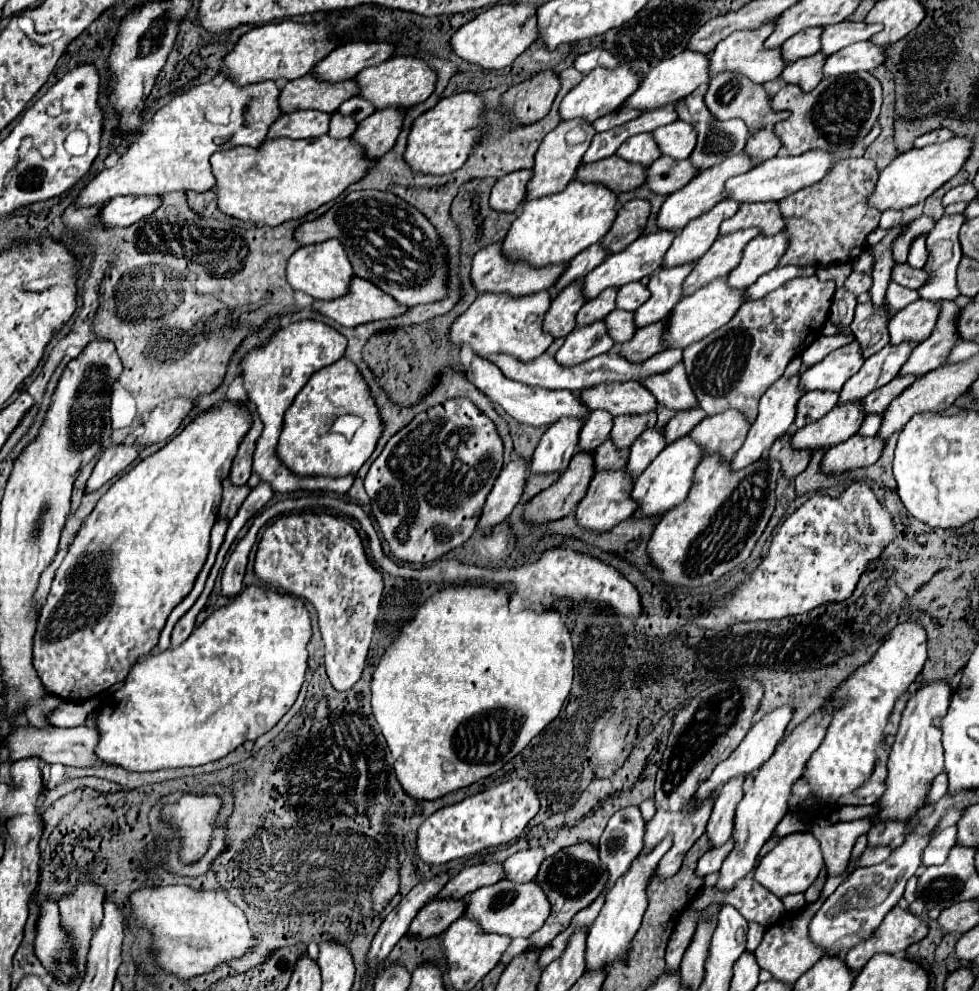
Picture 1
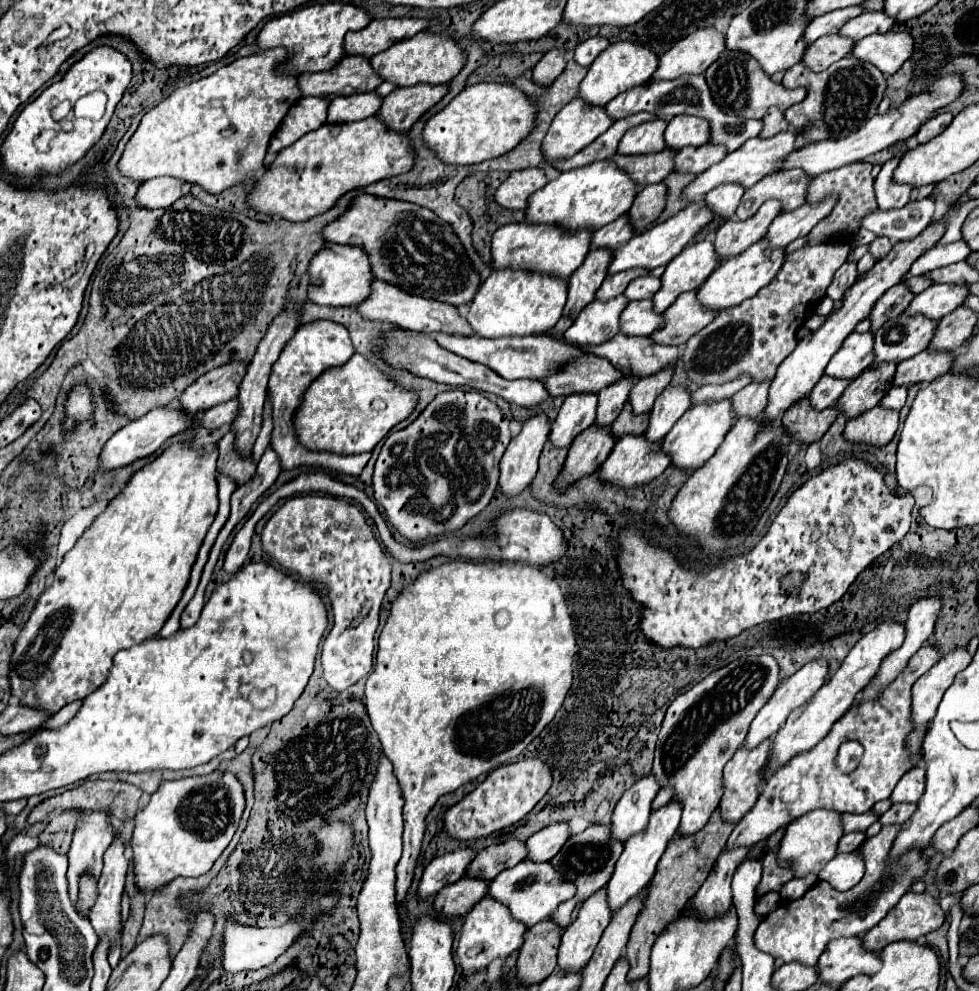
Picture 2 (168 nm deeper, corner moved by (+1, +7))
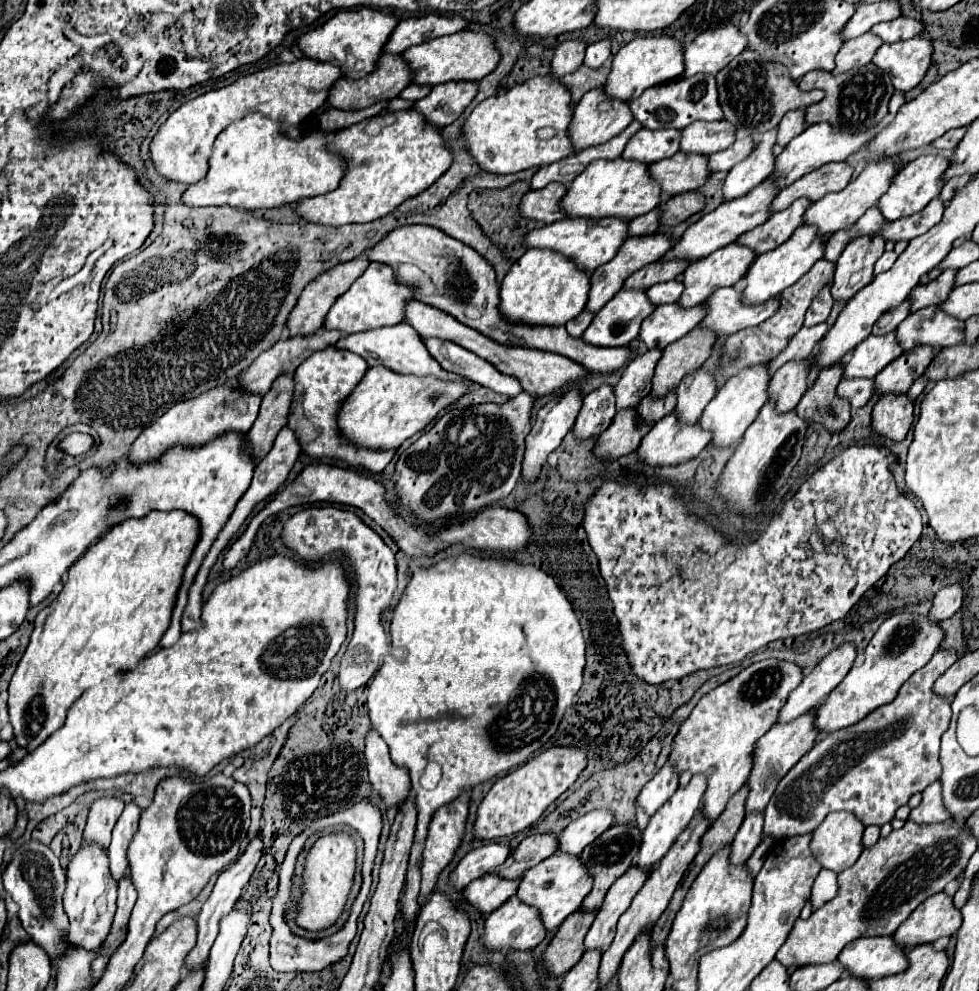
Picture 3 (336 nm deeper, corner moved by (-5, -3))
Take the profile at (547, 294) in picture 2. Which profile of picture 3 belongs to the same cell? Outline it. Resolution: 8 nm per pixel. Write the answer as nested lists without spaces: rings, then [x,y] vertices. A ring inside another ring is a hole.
[[[527,249],[527,253],[513,263],[501,283],[499,309],[515,323],[565,325],[585,309],[589,287],[589,273],[579,269],[573,259],[551,249]]]

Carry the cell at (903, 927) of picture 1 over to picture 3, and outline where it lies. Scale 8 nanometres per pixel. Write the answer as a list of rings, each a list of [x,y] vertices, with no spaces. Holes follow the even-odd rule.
[[[937,893],[923,901],[905,923],[895,931],[895,939],[903,947],[933,943],[939,937],[951,937],[961,927],[961,911],[953,905],[953,897]]]

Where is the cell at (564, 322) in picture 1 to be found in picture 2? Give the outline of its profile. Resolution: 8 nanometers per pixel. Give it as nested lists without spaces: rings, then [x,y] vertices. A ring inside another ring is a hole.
[[[591,249],[587,253],[583,265],[567,279],[567,303],[563,315],[575,321],[581,309],[595,299],[595,291],[607,277],[611,253],[611,249]]]

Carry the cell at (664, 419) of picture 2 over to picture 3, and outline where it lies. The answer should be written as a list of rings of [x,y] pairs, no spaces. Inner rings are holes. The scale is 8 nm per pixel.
[[[703,369],[685,375],[677,387],[677,407],[681,423],[695,423],[707,403],[717,395],[715,375]]]

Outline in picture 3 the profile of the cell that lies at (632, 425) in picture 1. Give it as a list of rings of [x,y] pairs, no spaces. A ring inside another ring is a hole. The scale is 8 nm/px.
[[[695,327],[693,331],[689,331],[689,335],[683,335],[679,341],[663,349],[663,357],[659,359],[655,369],[651,395],[665,395],[673,387],[677,387],[683,375],[699,369],[709,359],[715,341],[717,335],[703,331],[703,327]]]

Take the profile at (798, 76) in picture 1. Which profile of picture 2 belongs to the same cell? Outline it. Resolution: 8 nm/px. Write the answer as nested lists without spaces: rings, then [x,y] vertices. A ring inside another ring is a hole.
[[[839,35],[821,37],[821,39],[813,41],[811,45],[807,45],[801,63],[815,73],[825,71],[829,65],[843,59],[851,51],[853,45],[855,43],[851,39],[845,39],[845,37],[839,37]]]

